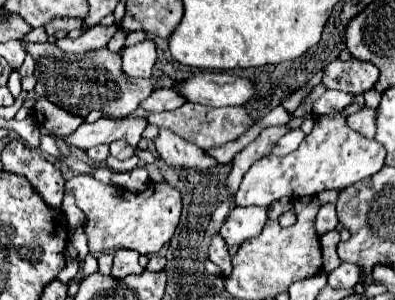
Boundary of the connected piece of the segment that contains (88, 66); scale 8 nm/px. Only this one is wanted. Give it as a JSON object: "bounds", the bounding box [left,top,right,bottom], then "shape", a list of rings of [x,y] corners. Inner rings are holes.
{"bounds":[25,43,159,119],"shape":[[[25,43],[25,49],[35,59],[35,93],[77,117],[87,117],[89,111],[99,109],[105,117],[123,119],[131,115],[139,107],[139,103],[151,95],[153,85],[159,83],[159,79],[127,81],[127,75],[121,73],[121,55],[109,51],[107,47],[89,51],[83,59],[81,53],[63,53],[53,43]]]}

